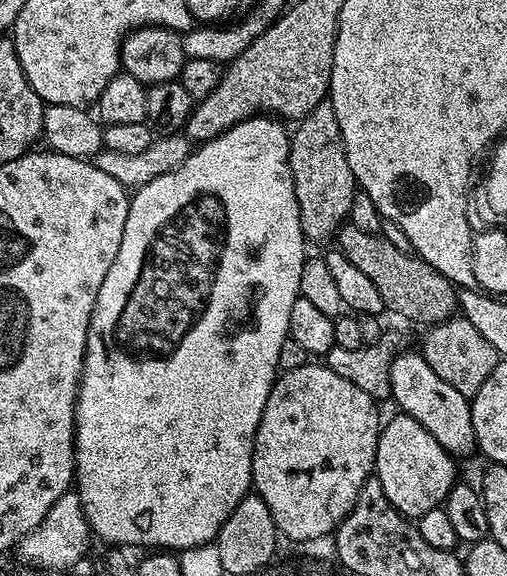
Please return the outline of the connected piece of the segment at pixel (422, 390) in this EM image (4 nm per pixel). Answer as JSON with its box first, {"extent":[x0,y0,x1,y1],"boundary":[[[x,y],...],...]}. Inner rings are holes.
{"extent":[389,352,476,459],"boundary":[[[396,352],[391,360],[389,383],[390,400],[399,404],[398,412],[407,413],[417,419],[417,423],[421,423],[421,427],[425,427],[425,431],[429,431],[429,435],[433,435],[433,439],[437,439],[437,443],[441,443],[441,447],[445,447],[445,451],[452,457],[462,459],[471,452],[476,452],[469,398],[461,395],[461,391],[455,390],[454,387],[449,387],[449,383],[445,383],[445,379],[441,379],[441,375],[437,375],[437,371],[429,367],[429,363],[425,363],[422,352]]]}

